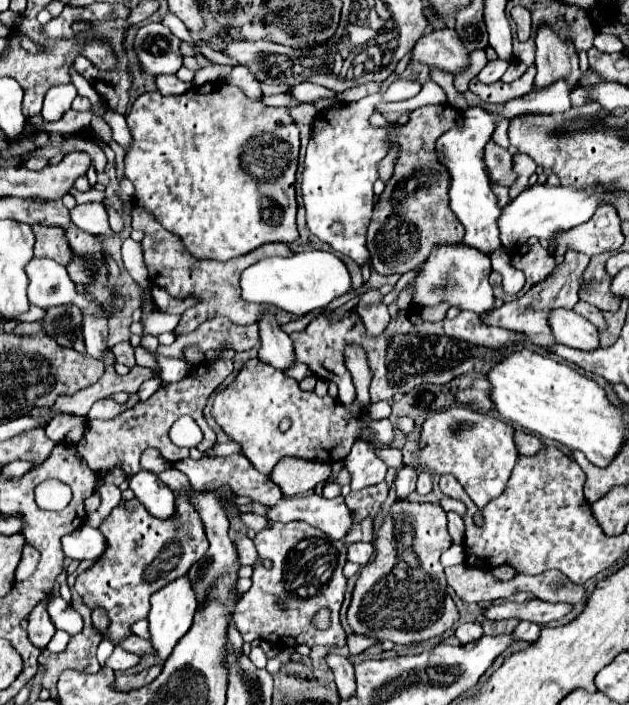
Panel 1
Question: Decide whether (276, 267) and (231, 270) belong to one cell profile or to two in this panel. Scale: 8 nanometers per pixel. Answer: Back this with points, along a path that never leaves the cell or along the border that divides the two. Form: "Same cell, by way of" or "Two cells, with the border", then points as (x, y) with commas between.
Two cells, with the border (280, 311), (271, 305), (255, 304), (241, 300), (240, 277), (248, 267), (251, 267), (263, 258), (292, 256), (294, 251)

